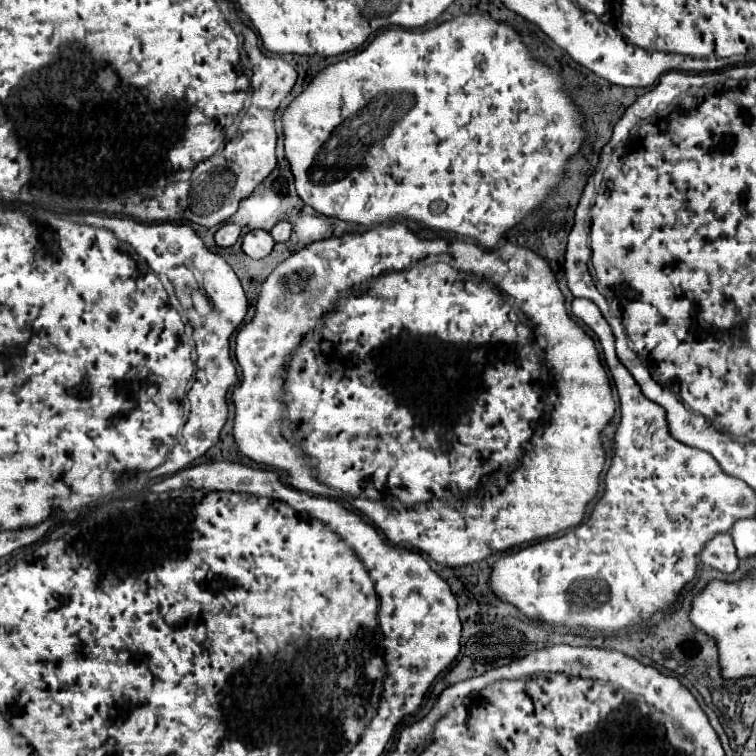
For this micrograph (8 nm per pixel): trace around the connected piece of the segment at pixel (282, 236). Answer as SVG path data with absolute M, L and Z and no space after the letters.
M278 221L278 223L274 225L274 229L270 231L270 235L274 237L276 243L288 241L288 239L290 239L290 233L292 233L292 223L288 223L288 221Z

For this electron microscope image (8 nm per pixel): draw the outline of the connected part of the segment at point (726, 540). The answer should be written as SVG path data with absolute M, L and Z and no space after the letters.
M718 533L716 537L712 537L704 545L700 557L704 565L724 573L734 573L738 567L738 557L736 557L736 549L734 549L730 533Z

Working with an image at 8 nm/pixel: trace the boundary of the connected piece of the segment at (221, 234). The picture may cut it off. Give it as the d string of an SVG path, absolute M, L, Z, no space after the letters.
M224 223L214 235L218 247L230 247L238 241L238 237L240 237L240 227L234 223Z

